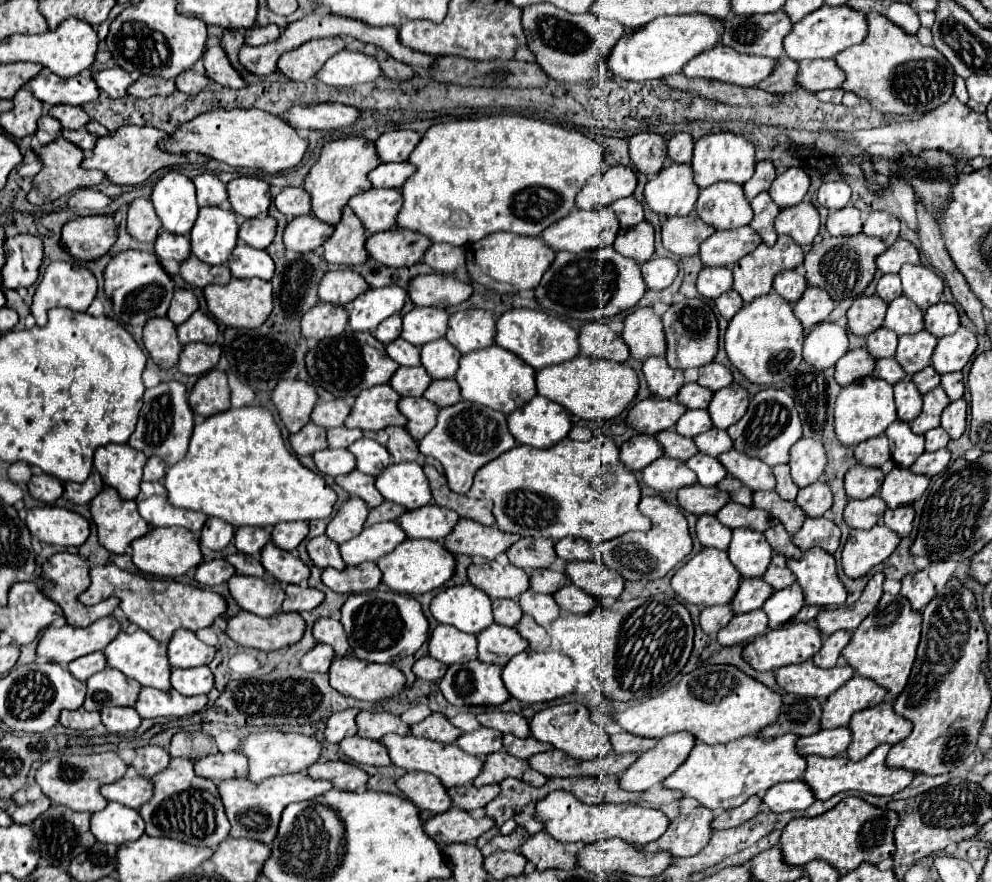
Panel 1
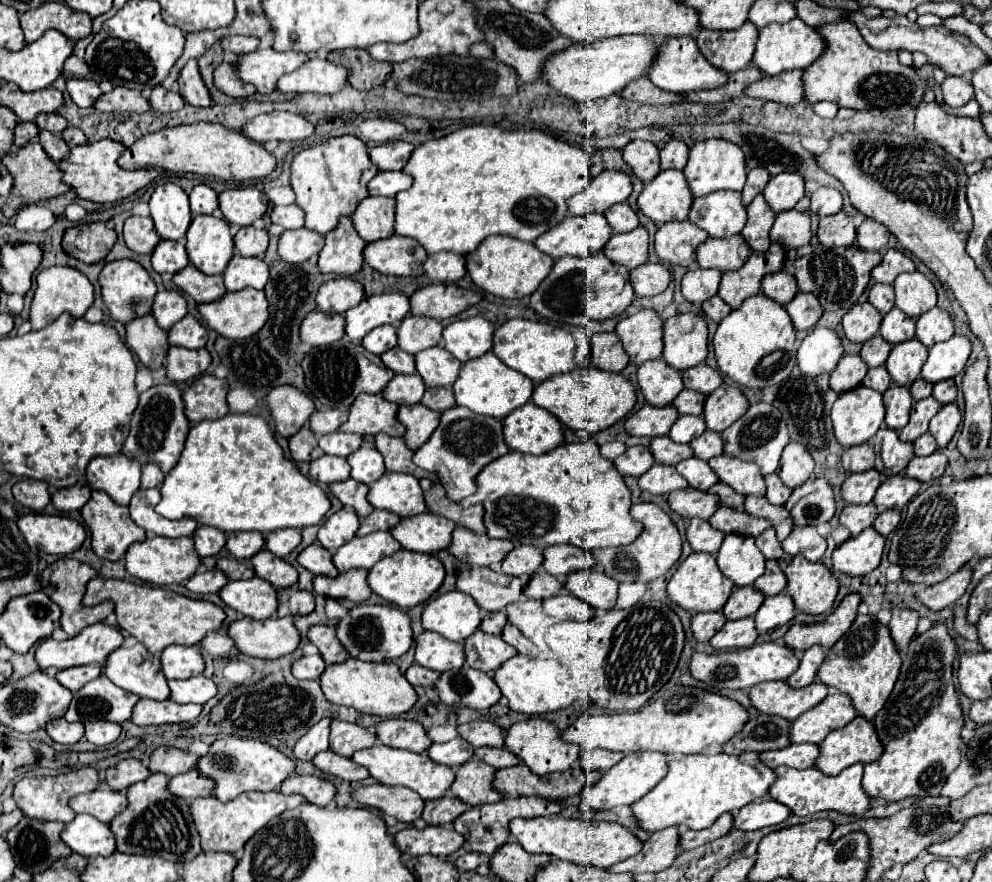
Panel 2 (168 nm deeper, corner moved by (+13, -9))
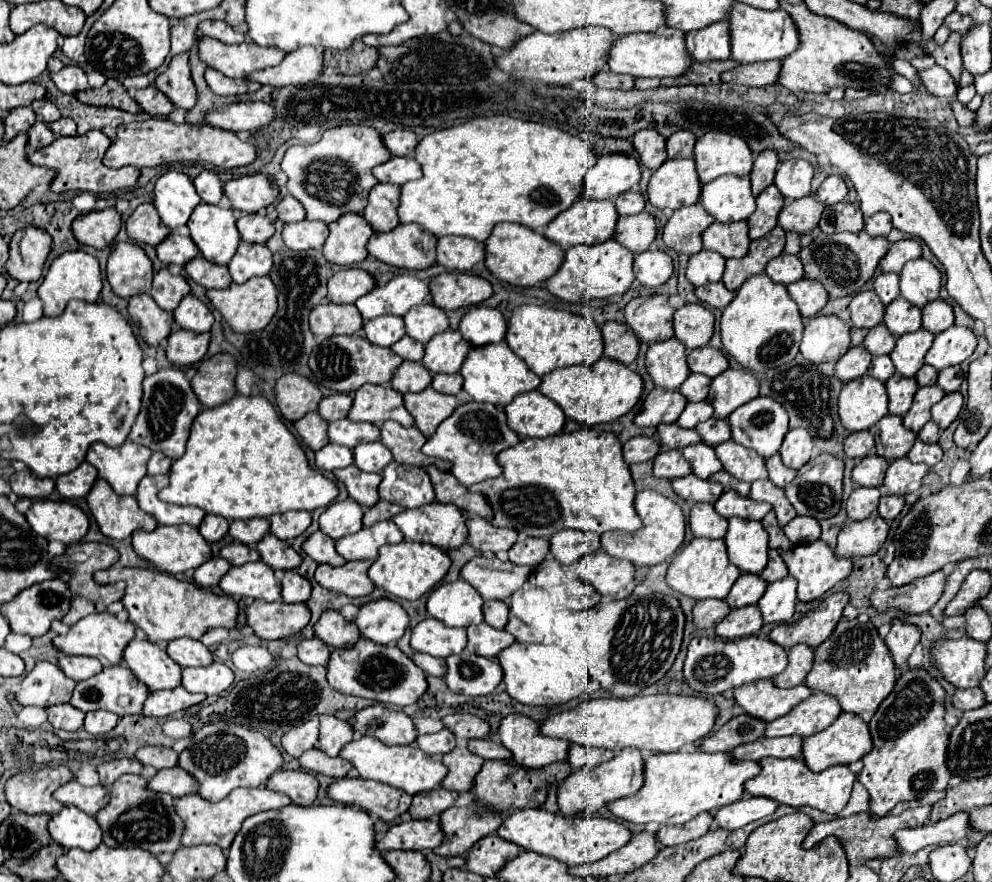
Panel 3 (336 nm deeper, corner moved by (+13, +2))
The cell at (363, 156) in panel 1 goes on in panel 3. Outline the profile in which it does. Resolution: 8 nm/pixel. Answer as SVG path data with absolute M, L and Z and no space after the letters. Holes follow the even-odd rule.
M341 125L341 127L333 127L329 131L323 133L323 137L313 143L313 145L293 145L287 149L281 169L287 173L289 181L287 181L287 189L289 193L301 201L301 205L307 211L307 219L339 219L343 213L363 213L365 205L367 205L367 195L369 189L373 189L373 185L377 185L379 181L373 177L373 167L385 163L391 157L391 153L385 149L381 135L373 129L373 127L365 127L365 125Z

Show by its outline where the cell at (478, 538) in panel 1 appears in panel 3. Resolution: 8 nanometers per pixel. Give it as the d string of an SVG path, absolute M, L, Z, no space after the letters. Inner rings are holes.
M477 515L467 519L467 527L469 527L467 543L479 549L481 553L509 551L517 541L517 531L495 527L491 521Z

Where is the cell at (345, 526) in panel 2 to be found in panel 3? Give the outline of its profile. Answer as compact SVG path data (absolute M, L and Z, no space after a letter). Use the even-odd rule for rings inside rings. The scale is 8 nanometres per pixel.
M345 499L345 501L337 501L333 505L329 505L321 517L321 531L325 535L329 535L333 541L351 535L355 531L359 531L361 525L361 517L363 517L363 509L357 501L353 499Z

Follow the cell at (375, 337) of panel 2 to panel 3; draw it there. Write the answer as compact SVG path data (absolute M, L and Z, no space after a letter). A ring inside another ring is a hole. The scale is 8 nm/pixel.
M377 317L365 323L367 339L379 347L391 347L405 335L403 317Z

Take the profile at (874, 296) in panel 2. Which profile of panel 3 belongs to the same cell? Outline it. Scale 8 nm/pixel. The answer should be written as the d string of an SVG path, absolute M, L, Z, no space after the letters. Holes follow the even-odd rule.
M881 273L873 283L877 295L881 297L883 305L889 305L893 299L899 297L899 275L897 273Z

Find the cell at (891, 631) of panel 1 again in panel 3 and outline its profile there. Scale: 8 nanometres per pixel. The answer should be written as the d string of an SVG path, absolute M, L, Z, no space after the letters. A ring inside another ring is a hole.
M841 619L835 631L815 649L813 669L805 677L805 685L813 691L833 695L845 713L855 713L869 723L881 701L893 691L895 663L885 641L869 621Z

